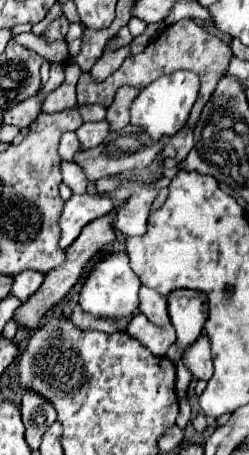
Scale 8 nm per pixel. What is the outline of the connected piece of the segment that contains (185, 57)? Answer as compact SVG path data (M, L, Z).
M181 19L173 25L169 25L165 31L161 31L159 37L153 43L149 43L143 53L139 53L135 57L127 57L123 61L123 65L111 77L107 77L103 83L93 83L89 73L83 73L79 77L79 83L77 83L77 103L79 105L99 103L99 105L109 107L113 103L113 97L115 97L117 89L123 87L123 85L133 85L137 89L143 89L143 87L147 87L147 83L151 83L153 79L157 79L161 75L169 75L169 73L179 71L179 69L189 69L189 71L195 71L201 79L199 99L197 99L197 103L191 111L191 117L187 121L187 125L193 125L199 119L201 109L211 99L219 79L223 75L227 75L229 61L231 61L231 47L227 43L223 43L223 39L219 39L213 33L207 33L205 29L195 25L191 19Z

